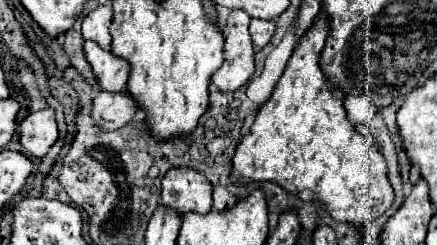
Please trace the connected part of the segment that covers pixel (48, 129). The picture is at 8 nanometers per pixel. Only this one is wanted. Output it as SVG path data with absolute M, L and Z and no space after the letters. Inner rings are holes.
M44 108L22 118L18 124L18 136L28 154L42 158L58 138L54 110Z

